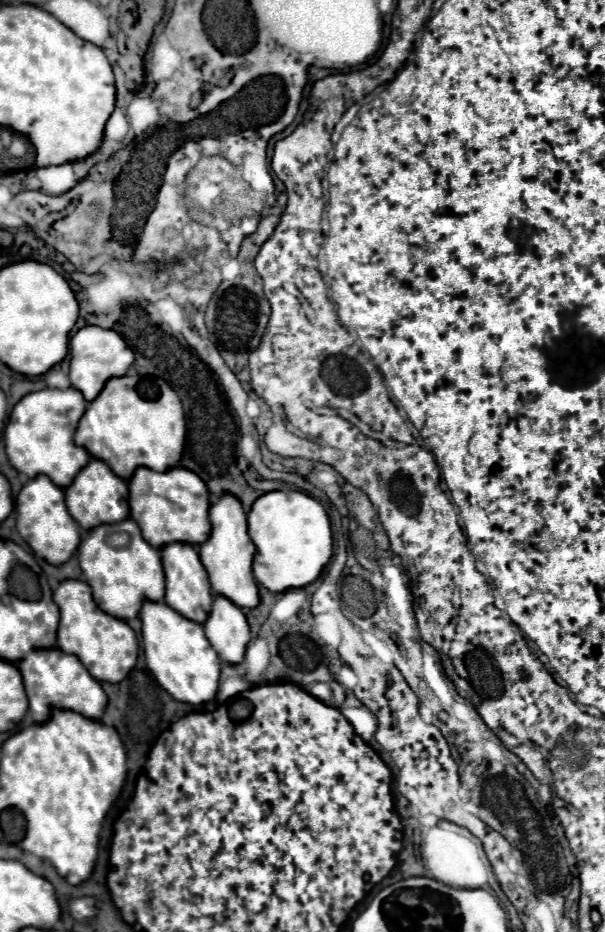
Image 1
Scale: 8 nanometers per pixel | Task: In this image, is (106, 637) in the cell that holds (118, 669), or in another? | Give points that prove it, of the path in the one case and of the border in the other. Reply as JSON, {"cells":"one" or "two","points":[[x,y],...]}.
{"cells":"one","points":[[108,654]]}

